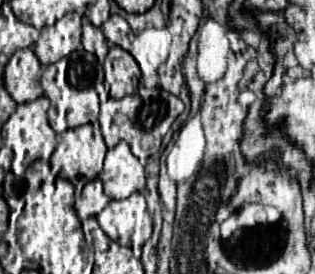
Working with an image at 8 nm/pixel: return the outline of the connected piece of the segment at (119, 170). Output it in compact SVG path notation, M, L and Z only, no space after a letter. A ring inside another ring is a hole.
M120 142L108 150L99 179L104 194L112 200L122 200L134 192L146 190L144 166L130 152L130 146L126 142Z

